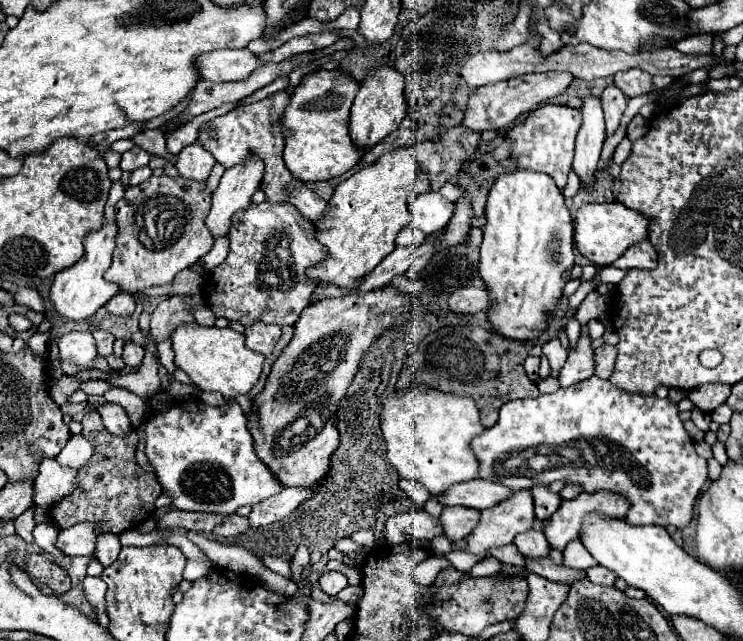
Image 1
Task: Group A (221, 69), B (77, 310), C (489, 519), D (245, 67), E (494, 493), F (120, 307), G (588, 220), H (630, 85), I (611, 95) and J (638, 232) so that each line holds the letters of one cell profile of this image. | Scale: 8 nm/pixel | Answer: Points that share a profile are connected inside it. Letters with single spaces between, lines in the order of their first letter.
A D
B
C
E
F
G J
H
I

